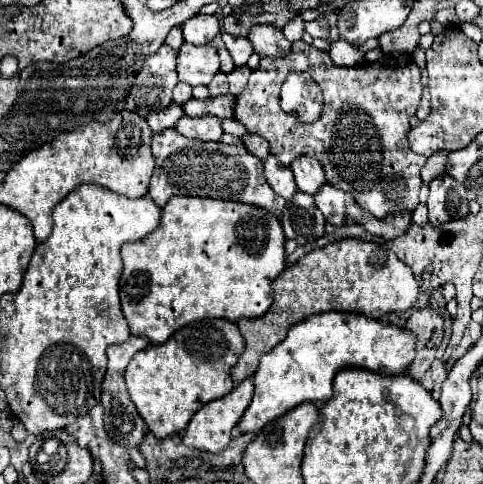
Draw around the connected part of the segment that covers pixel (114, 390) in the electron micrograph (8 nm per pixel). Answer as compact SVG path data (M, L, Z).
M131 335L123 345L111 345L107 349L109 367L107 367L107 373L105 373L105 379L103 379L103 393L101 393L101 405L105 407L105 429L107 429L109 439L123 445L125 449L139 447L139 443L145 437L145 421L141 419L133 401L129 399L129 393L127 393L127 387L125 387L125 381L123 381L123 373L125 373L127 363L133 359L133 355L137 351L145 349L147 345L149 345L149 341L145 337Z

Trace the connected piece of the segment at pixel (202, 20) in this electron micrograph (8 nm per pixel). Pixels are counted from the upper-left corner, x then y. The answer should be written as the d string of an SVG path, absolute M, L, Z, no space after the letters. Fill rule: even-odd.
M195 15L183 23L183 37L191 45L207 45L219 33L221 25L215 15Z

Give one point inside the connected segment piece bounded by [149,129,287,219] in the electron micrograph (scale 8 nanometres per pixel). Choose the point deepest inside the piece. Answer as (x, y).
(183, 166)

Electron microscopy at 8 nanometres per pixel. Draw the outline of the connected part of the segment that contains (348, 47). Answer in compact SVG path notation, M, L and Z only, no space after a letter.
M333 41L329 43L329 55L337 65L349 67L349 65L357 65L365 59L365 53L359 51L355 45L347 43L347 41Z

